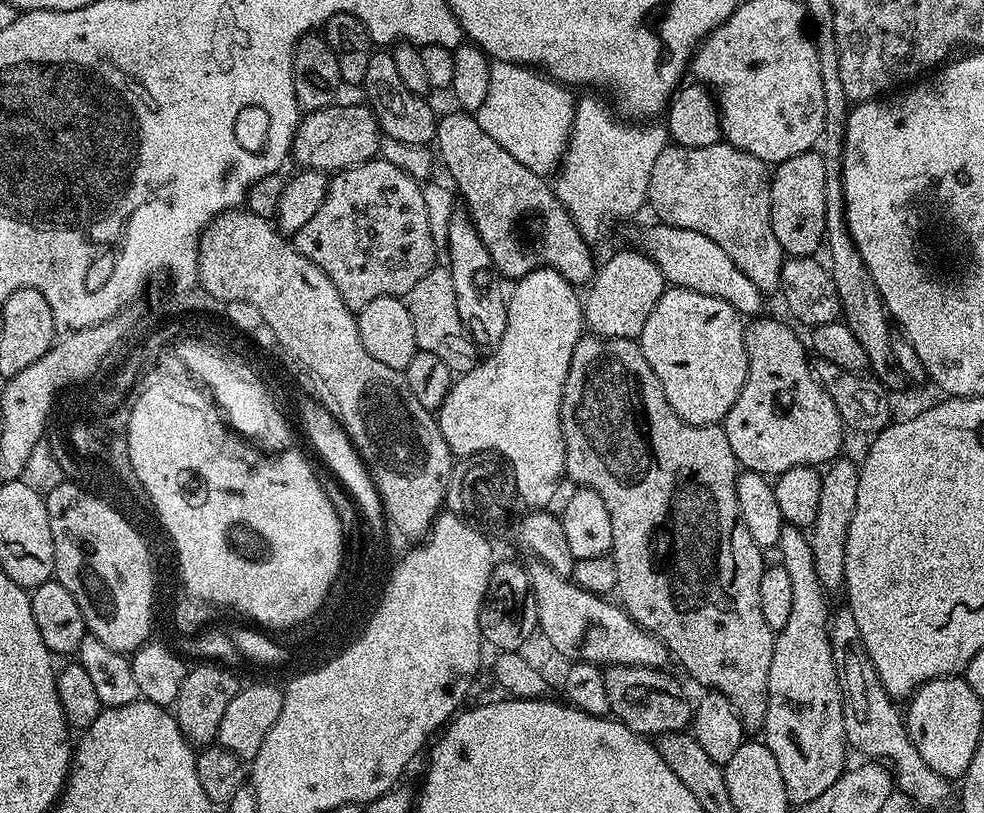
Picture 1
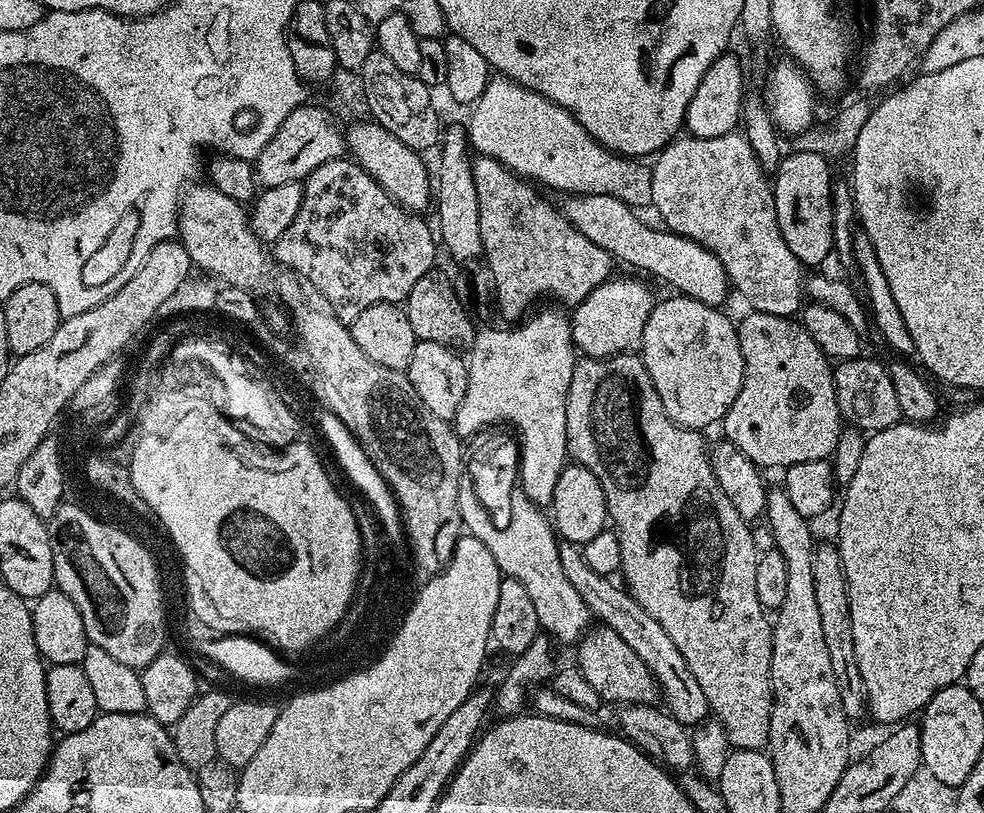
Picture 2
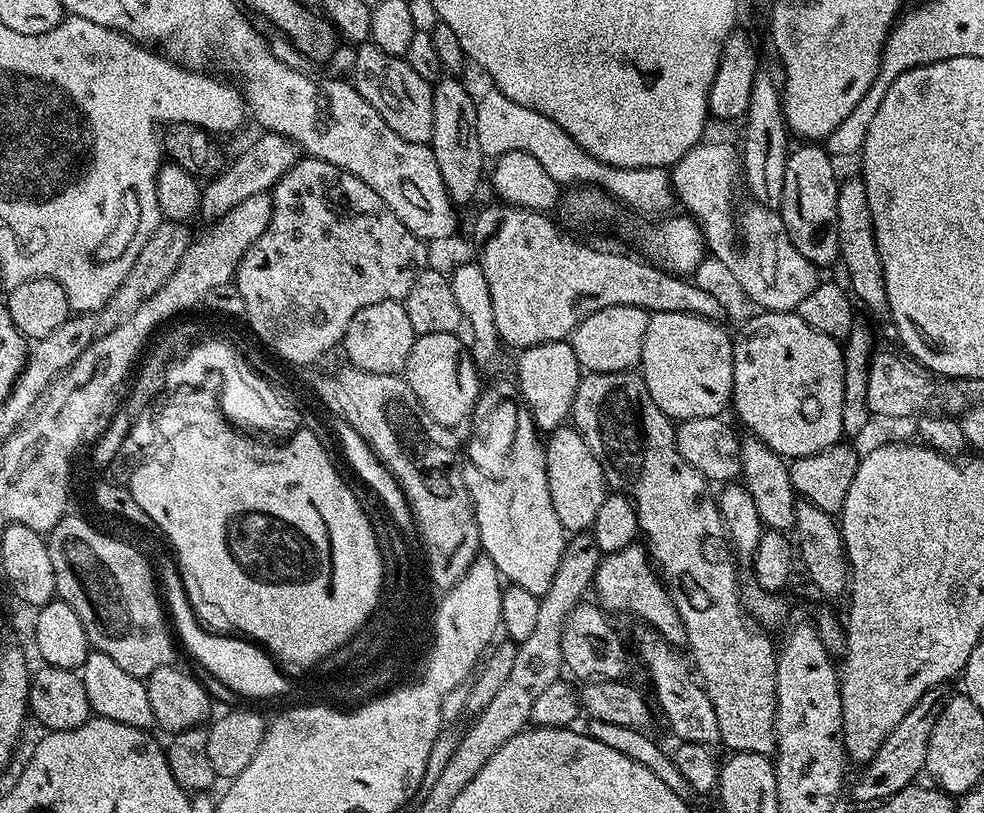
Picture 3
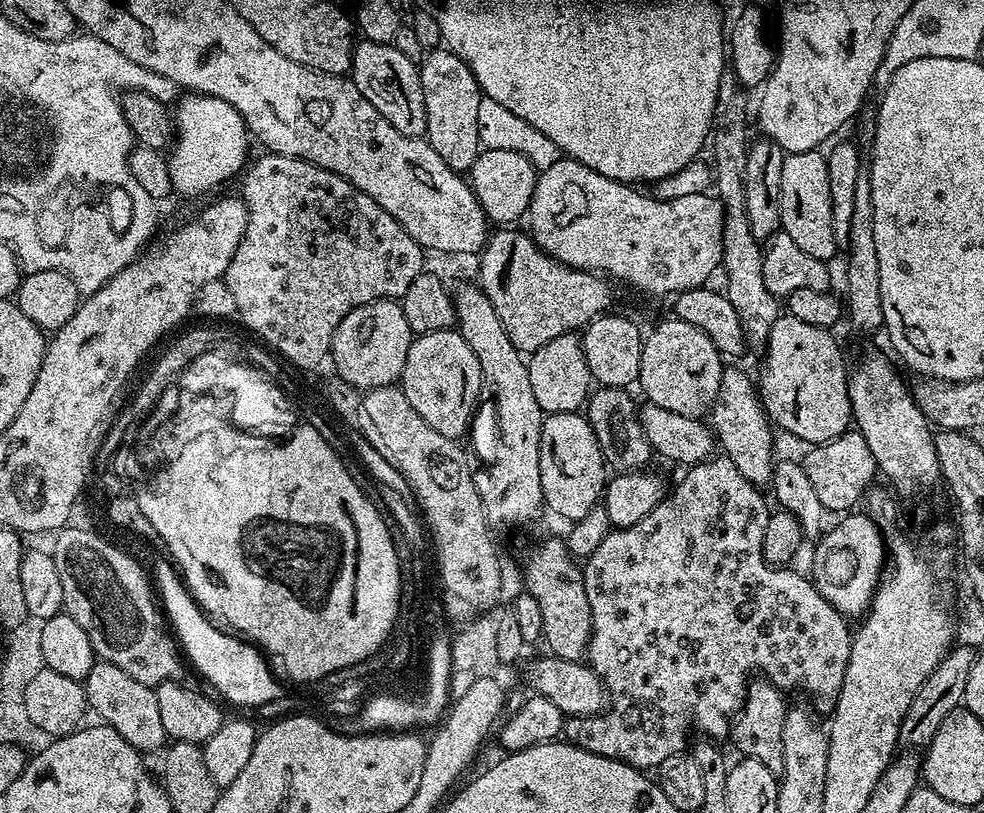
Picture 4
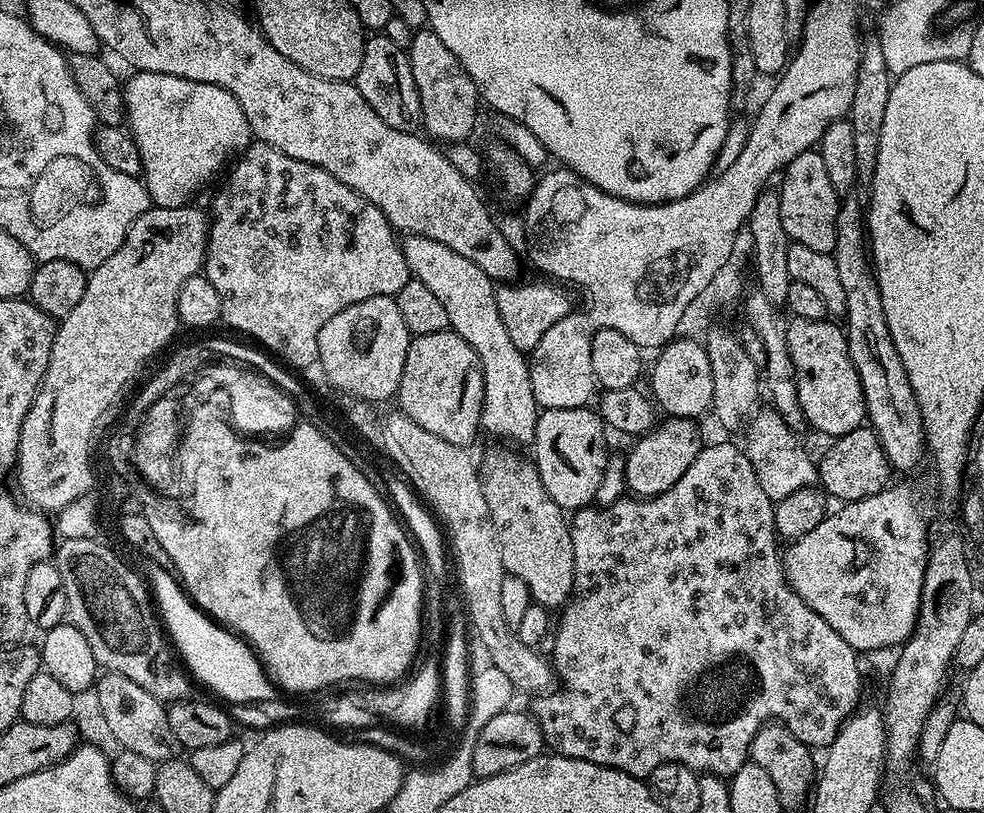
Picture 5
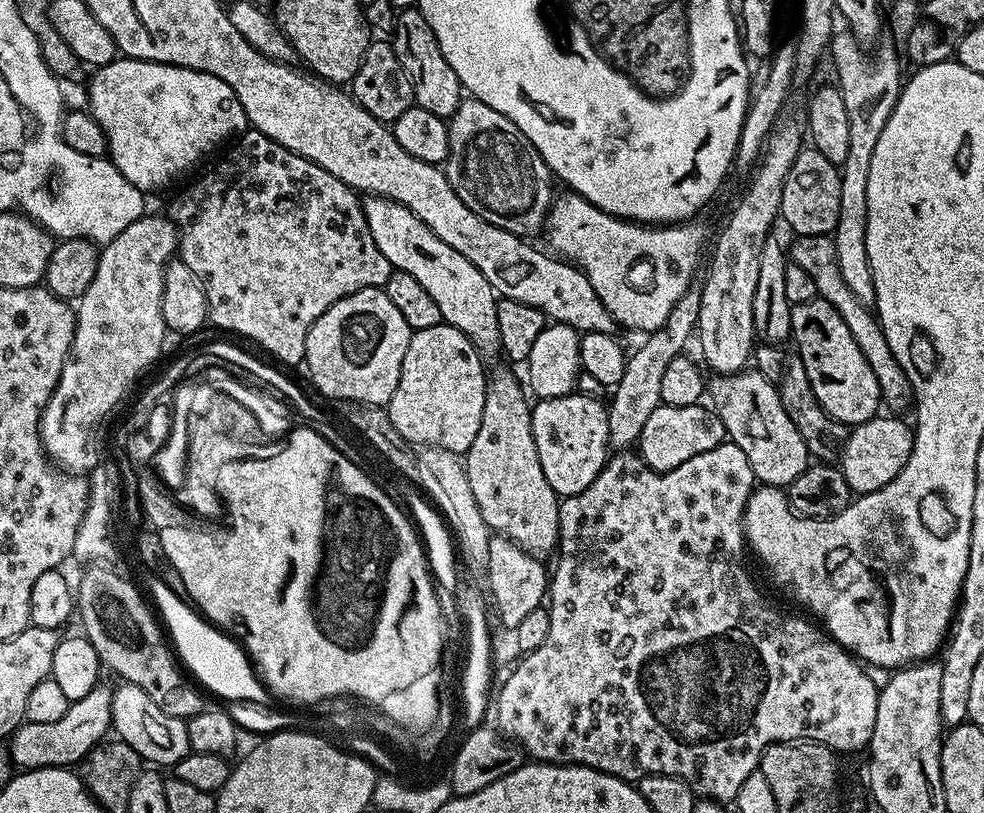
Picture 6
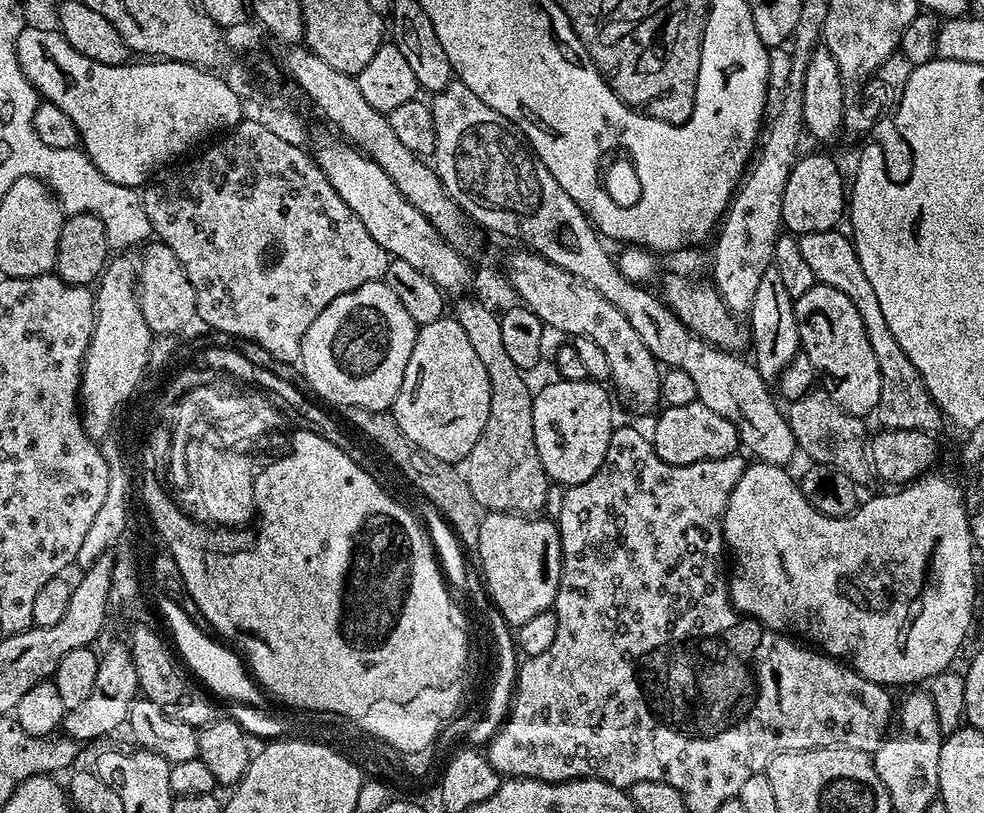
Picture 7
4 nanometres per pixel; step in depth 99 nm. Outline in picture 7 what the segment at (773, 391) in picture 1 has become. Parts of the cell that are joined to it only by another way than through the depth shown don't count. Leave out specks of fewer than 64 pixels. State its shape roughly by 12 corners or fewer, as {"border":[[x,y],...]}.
{"border":[[819,282],[795,297],[823,389],[871,417],[882,394],[858,306]]}

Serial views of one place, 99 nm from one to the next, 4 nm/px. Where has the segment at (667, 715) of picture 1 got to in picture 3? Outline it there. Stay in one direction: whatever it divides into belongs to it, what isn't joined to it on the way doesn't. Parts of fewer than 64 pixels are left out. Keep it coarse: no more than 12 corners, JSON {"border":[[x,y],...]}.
{"border":[[599,603],[573,606],[562,662],[580,682],[624,680],[628,652]]}

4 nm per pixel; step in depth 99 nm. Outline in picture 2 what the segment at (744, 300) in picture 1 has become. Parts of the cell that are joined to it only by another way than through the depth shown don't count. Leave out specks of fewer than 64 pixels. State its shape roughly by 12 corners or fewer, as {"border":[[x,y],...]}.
{"border":[[610,194],[558,207],[613,261],[720,308],[728,275],[698,242]]}

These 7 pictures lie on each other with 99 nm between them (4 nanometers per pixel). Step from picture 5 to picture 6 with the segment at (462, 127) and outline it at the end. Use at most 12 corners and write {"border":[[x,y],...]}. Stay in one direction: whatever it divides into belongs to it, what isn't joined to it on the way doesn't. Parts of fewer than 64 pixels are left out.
{"border":[[413,6],[390,36],[415,107],[452,117],[462,99],[430,22]]}

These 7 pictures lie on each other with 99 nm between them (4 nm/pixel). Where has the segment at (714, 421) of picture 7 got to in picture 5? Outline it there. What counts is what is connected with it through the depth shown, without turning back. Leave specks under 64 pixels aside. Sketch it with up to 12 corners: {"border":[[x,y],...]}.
{"border":[[661,419],[627,450],[633,497],[662,494],[702,447],[695,419]]}

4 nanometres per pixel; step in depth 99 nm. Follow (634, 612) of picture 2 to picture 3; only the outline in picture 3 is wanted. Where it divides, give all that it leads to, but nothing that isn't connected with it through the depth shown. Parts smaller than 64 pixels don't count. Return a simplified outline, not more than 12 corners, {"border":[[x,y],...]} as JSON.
{"border":[[655,628],[636,636],[655,707],[680,742],[720,744],[689,661]]}

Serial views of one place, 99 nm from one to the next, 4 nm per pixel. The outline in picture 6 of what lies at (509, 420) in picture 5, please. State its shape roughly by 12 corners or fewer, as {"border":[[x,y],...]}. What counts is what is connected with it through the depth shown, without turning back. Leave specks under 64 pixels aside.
{"border":[[365,195],[395,271],[413,276],[481,357],[501,355],[498,297],[422,218]]}

